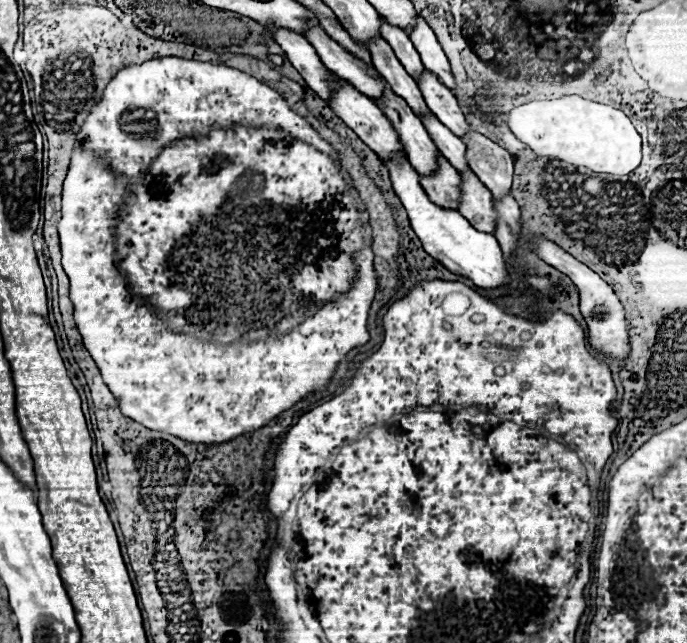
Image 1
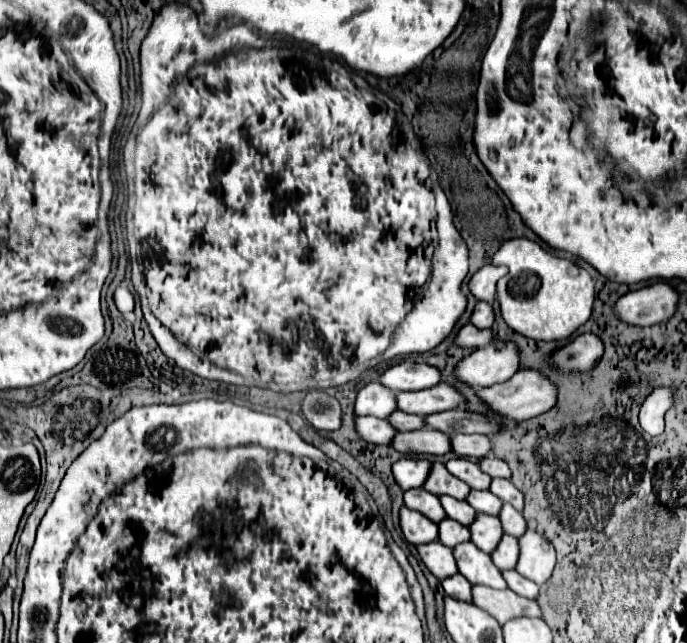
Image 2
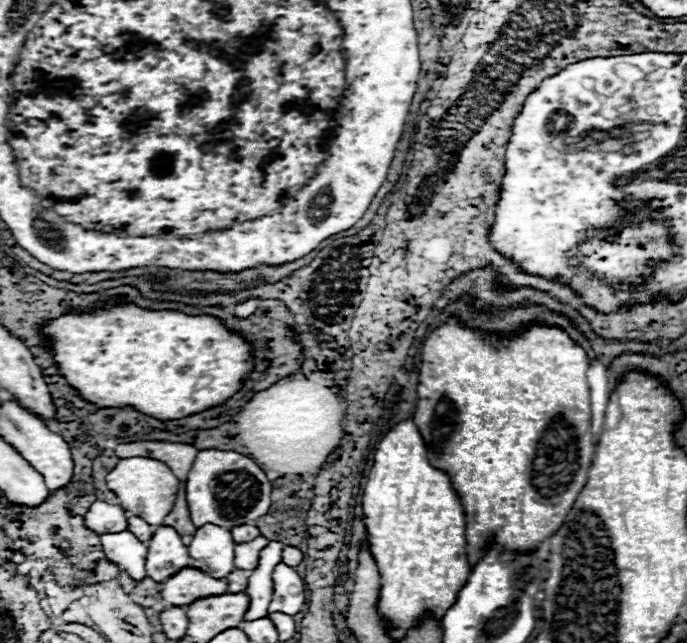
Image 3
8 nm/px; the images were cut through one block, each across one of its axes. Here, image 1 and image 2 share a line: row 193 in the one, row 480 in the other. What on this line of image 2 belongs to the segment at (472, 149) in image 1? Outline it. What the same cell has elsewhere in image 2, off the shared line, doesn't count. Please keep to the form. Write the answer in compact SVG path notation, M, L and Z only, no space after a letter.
M494 478L492 484L490 484L490 492L496 494L502 502L512 504L516 510L522 510L522 506L524 506L524 496L522 496L522 492L520 492L510 480Z

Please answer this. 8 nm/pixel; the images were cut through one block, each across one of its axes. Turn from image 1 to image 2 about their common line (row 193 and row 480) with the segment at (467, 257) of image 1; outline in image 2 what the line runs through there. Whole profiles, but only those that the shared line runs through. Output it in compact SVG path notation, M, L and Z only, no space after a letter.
M400 458L392 466L394 480L402 490L420 488L424 484L428 472L430 472L430 462L420 460L420 458Z

